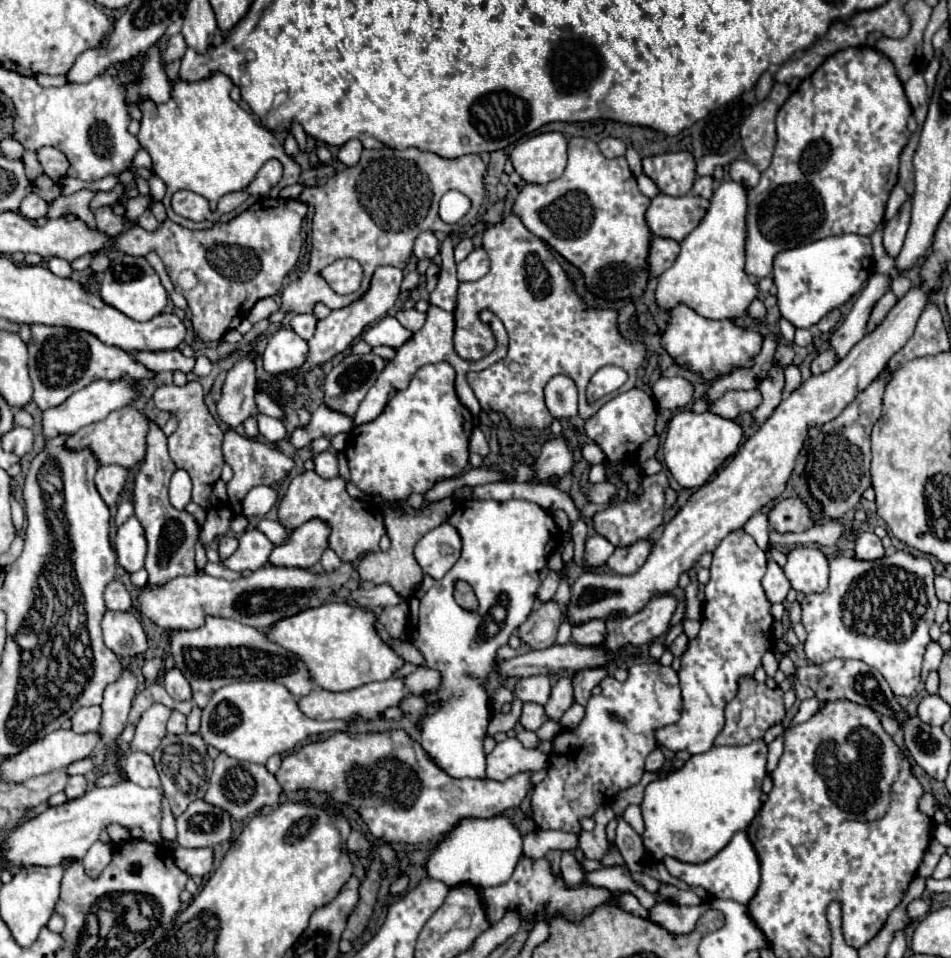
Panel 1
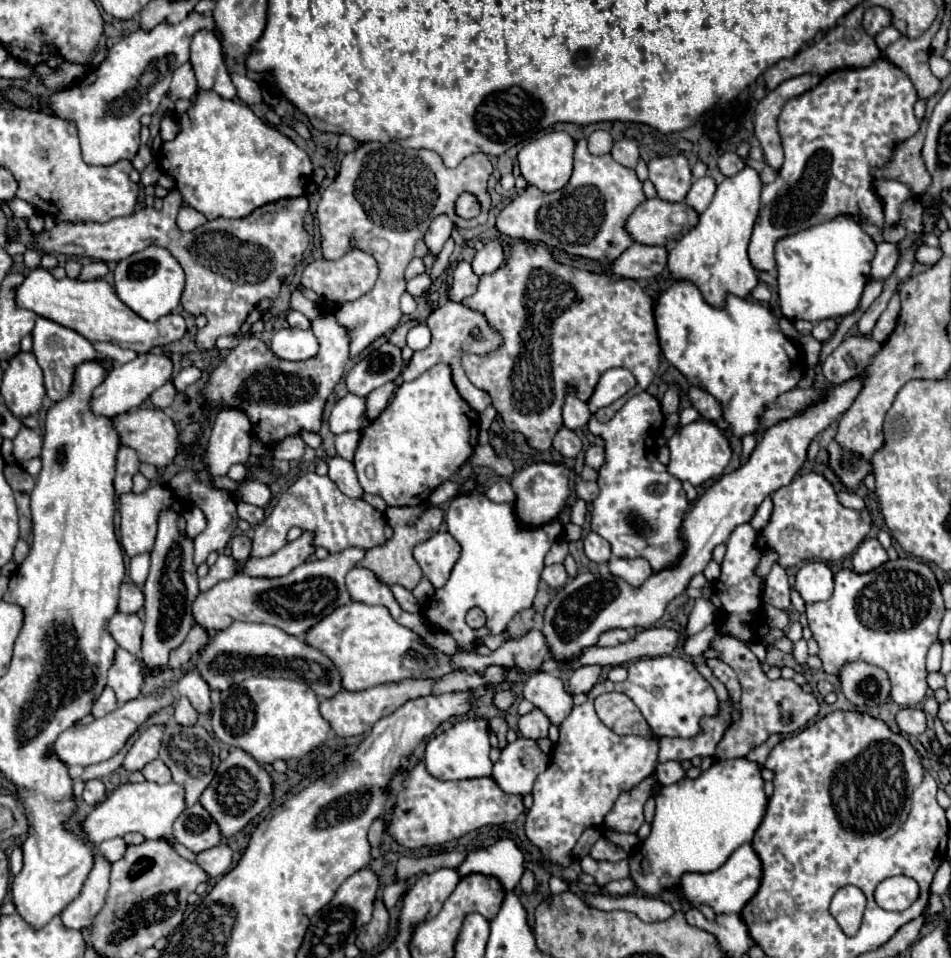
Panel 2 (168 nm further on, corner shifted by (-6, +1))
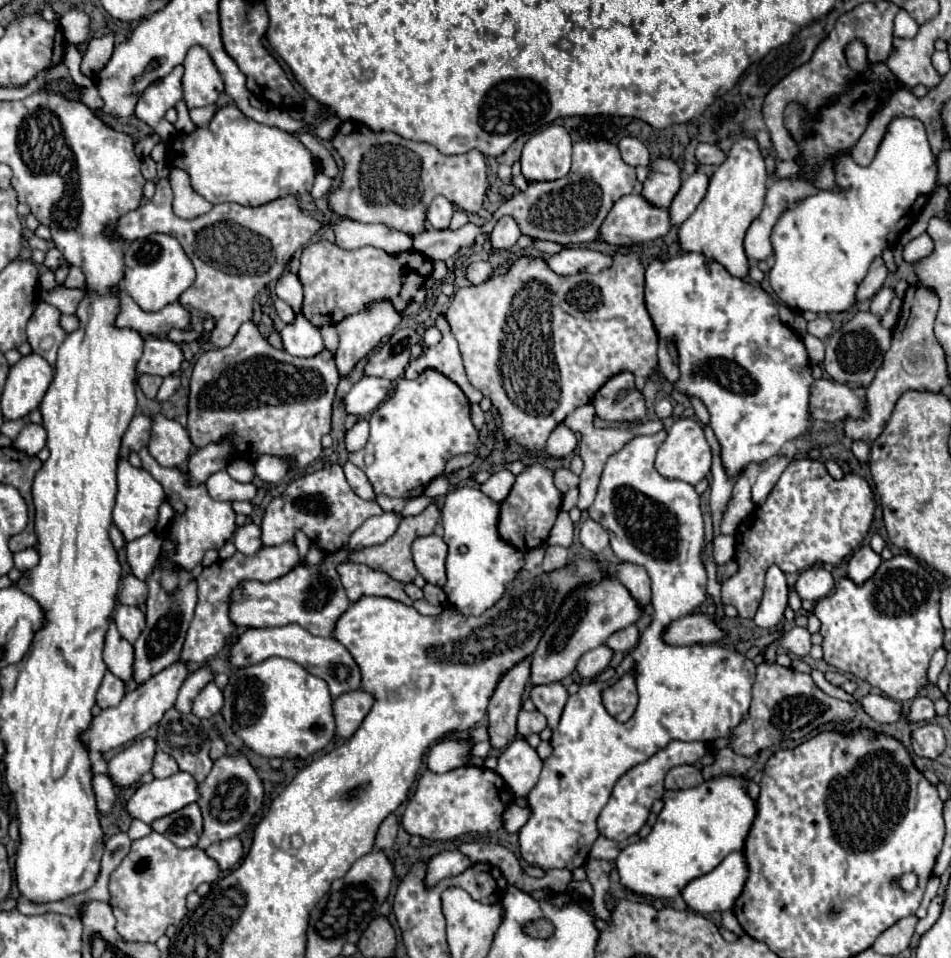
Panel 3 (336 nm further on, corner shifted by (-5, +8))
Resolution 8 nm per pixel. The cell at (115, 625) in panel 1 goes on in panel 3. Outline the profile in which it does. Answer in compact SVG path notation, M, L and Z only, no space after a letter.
M117 605L113 613L113 621L117 623L117 629L123 639L135 643L135 639L141 635L145 627L145 615L139 607L129 607L129 605Z

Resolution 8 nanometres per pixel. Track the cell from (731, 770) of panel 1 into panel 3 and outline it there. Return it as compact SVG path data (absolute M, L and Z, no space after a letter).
M719 777L701 783L693 789L681 789L681 791L667 791L663 797L663 811L657 817L657 823L653 825L653 831L633 843L627 845L619 857L615 859L615 867L619 871L619 883L635 893L659 897L659 899L671 899L681 895L683 887L709 871L713 871L729 853L741 851L747 831L751 829L751 823L755 819L755 801L745 793L745 779L739 777Z

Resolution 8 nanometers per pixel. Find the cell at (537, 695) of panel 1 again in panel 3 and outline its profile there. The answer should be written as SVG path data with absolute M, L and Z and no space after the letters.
M549 683L549 685L531 689L531 699L533 699L537 711L541 711L547 717L549 729L555 729L559 725L567 697L569 697L569 693L561 683Z

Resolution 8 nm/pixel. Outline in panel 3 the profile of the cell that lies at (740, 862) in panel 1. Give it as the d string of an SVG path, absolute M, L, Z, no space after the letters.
M741 851L727 855L711 873L693 879L683 889L685 903L697 913L729 911L741 895L747 879L747 863Z

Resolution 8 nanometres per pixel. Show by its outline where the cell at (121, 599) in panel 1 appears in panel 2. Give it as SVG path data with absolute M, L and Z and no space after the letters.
M122 584L120 586L120 602L118 610L120 612L138 612L144 606L144 594L136 584Z

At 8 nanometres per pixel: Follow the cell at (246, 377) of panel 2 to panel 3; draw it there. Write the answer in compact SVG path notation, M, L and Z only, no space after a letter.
M247 321L241 325L239 333L235 335L233 343L225 349L213 349L213 351L207 351L199 357L199 361L195 363L193 367L193 377L191 377L191 393L189 393L189 435L191 435L191 441L197 449L203 449L205 445L209 443L219 443L223 437L227 437L233 445L233 459L245 459L249 463L255 463L253 459L261 457L261 455L275 455L275 457L281 457L281 459L293 459L293 465L291 469L305 469L311 461L319 459L323 447L321 447L321 437L327 435L331 431L331 405L333 405L333 399L335 399L335 389L337 389L337 383L339 383L339 373L337 373L337 367L333 363L333 355L329 351L323 351L311 359L303 359L303 357L293 357L285 351L279 351L275 347L271 347L267 343L265 337L261 337L259 329L255 327L253 321Z

